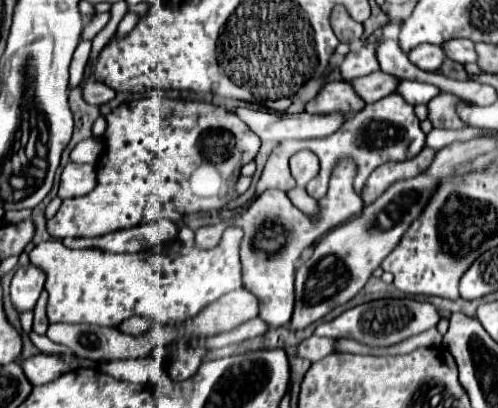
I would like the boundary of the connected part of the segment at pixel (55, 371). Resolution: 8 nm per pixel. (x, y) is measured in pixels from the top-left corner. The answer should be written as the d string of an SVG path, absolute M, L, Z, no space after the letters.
M38 354L38 356L32 356L32 358L24 360L22 370L28 376L28 382L32 386L42 386L42 384L54 382L56 378L60 378L62 374L66 374L72 368L58 356L42 356L42 354Z

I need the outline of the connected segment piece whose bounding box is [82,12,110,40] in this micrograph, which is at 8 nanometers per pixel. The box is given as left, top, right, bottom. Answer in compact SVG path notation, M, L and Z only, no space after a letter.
M106 12L106 14L96 14L90 22L86 22L84 32L82 32L82 38L84 38L84 40L92 40L92 38L106 26L108 20L110 20L110 12Z

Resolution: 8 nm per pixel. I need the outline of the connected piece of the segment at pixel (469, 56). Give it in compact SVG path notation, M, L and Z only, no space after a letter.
M456 38L452 42L444 42L442 48L444 48L444 54L448 58L452 58L454 62L460 62L460 64L476 62L476 50L474 50L474 42L472 40Z

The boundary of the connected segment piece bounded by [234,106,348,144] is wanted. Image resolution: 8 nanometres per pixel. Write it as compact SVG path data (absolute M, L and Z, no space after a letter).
M242 106L234 112L260 136L260 140L270 140L276 144L282 140L326 138L334 134L348 118L348 114L272 114Z

